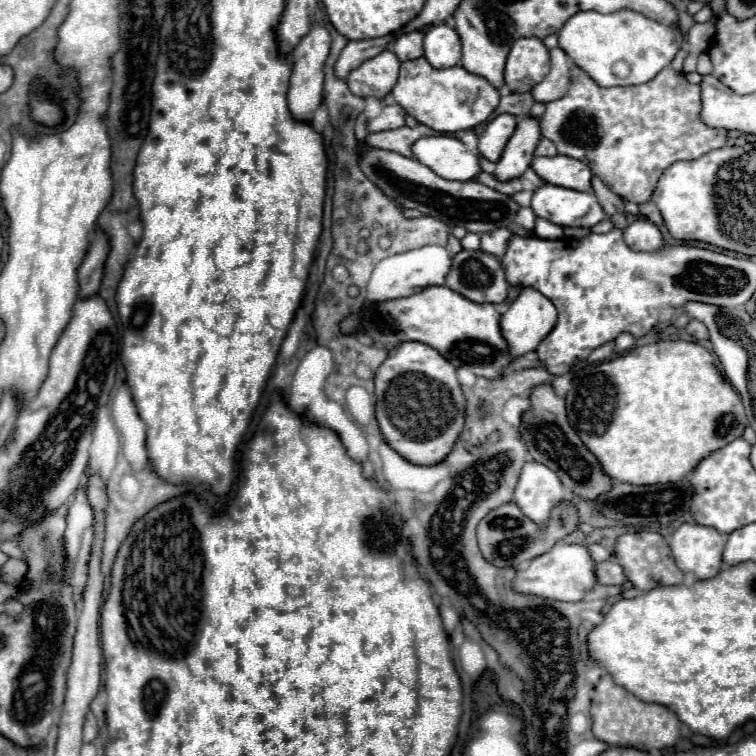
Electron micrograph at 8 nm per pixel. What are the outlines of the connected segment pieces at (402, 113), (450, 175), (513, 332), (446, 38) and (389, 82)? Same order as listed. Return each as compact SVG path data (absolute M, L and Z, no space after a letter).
M400 104L384 106L378 118L368 120L368 130L370 132L380 132L380 130L394 130L406 124L406 110Z
M454 136L420 138L412 150L416 160L448 180L470 182L482 172L482 156L470 152Z
M522 288L520 296L506 308L500 320L502 336L510 344L512 356L522 356L536 346L552 332L556 326L558 310L538 290Z
M446 24L432 26L424 38L424 58L434 68L452 68L460 64L462 46L460 36Z
M384 50L382 54L362 62L356 70L352 70L346 78L350 92L362 98L374 96L378 100L384 100L392 86L396 86L400 70L400 60L392 50Z

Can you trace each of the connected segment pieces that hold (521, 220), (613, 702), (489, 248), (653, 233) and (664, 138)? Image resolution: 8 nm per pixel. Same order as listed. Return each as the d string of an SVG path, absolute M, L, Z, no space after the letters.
M520 208L516 214L516 224L524 230L534 230L536 226L536 214L532 212L532 208Z
M604 674L594 688L590 716L594 722L594 726L592 726L594 736L612 746L620 742L620 744L632 744L632 746L638 746L644 750L670 748L676 744L676 740L680 736L680 720L670 708L638 700L622 686L616 686L616 682L612 680L610 674Z
M500 228L500 230L494 230L494 232L488 232L488 234L482 234L482 250L496 256L496 258L502 258L506 254L506 248L508 248L508 242L514 238L516 234L508 228Z
M638 218L634 224L630 224L624 230L624 242L632 250L642 250L642 252L656 252L660 246L666 246L666 240L660 232L660 228L646 218Z
M666 66L654 80L638 86L598 86L582 68L570 70L568 92L546 104L546 112L540 118L542 136L552 140L558 154L586 162L592 172L620 198L636 204L652 200L652 190L660 180L660 174L678 160L696 160L702 154L722 148L726 144L726 130L714 130L700 122L700 86L690 84L682 72Z

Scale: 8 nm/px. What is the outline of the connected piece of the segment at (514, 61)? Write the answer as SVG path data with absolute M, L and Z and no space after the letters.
M518 38L508 54L504 80L512 92L532 90L550 70L550 52L540 38Z

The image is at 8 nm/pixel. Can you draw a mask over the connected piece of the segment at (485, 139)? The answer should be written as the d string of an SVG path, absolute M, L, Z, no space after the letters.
M500 114L496 116L484 130L484 134L478 140L478 152L490 160L490 162L498 162L500 154L504 152L504 146L508 142L508 138L512 136L516 128L516 118L512 114Z

